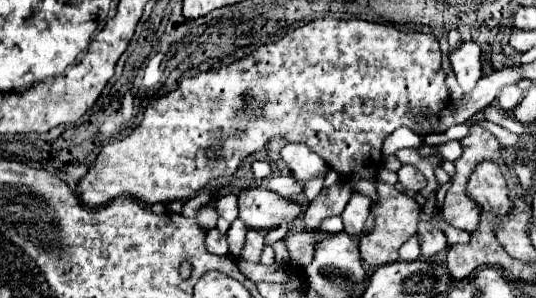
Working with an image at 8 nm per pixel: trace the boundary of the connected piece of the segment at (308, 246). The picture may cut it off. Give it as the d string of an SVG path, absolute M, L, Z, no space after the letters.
M293 233L283 239L295 267L307 267L313 261L315 243L321 237L323 237L323 233Z

